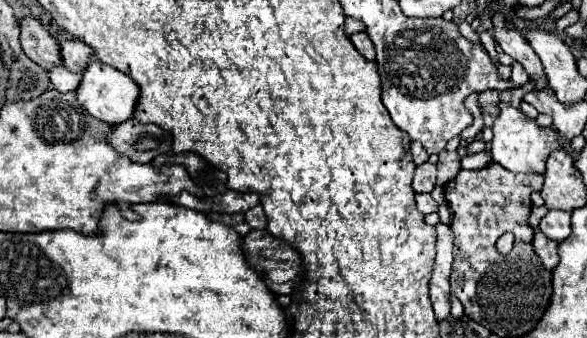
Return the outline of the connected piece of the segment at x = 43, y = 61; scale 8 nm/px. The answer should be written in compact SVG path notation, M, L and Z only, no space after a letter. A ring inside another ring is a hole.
M37 18L21 20L21 46L23 46L23 52L33 62L37 62L43 70L49 70L51 66L61 64L57 40Z

